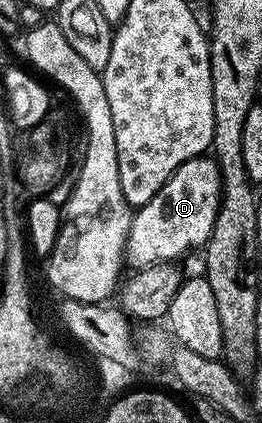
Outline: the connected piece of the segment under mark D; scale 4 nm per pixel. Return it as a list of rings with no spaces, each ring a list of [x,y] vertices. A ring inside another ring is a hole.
[[[202,154],[183,163],[166,181],[166,185],[162,185],[162,189],[146,201],[146,205],[135,208],[124,246],[127,266],[139,269],[155,263],[180,261],[191,247],[203,248],[218,217],[221,189],[220,170],[215,158]]]

